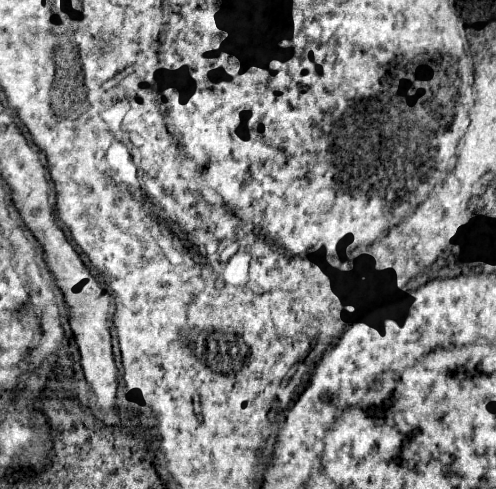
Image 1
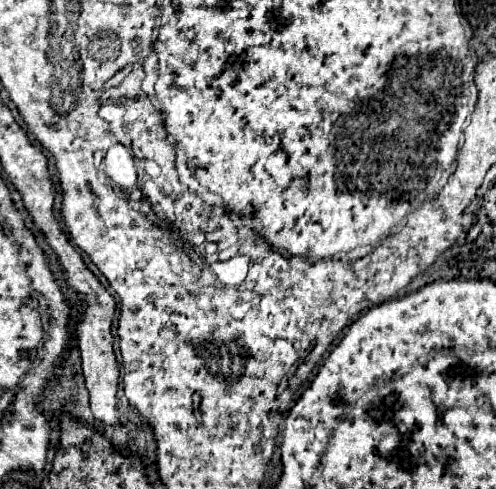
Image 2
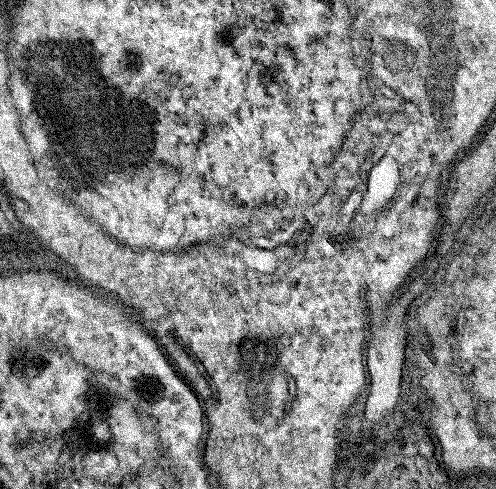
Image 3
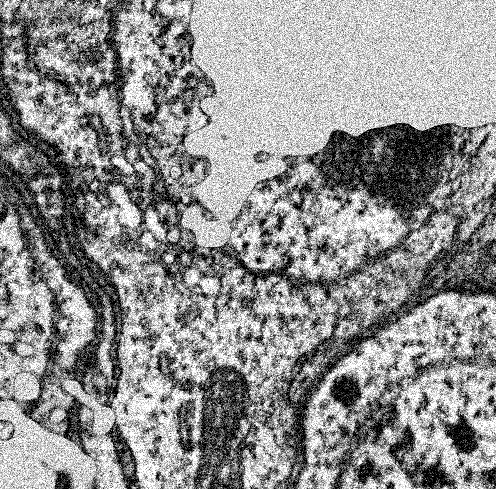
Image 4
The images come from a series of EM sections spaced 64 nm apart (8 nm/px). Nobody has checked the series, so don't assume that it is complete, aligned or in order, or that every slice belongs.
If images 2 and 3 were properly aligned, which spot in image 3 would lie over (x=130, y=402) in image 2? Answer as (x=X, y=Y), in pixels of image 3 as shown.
(x=356, y=390)

